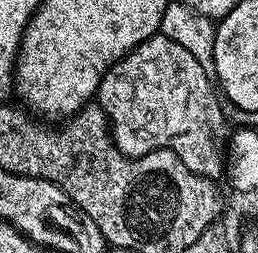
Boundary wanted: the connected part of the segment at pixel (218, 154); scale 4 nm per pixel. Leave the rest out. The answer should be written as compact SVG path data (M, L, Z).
M154 35L130 49L103 75L95 101L109 118L113 146L124 157L142 157L156 149L170 149L179 155L191 172L198 173L200 177L217 179L220 173L222 176L227 165L227 132L225 113L221 110L222 98L211 80L210 70L204 69L199 59L195 59L195 55L191 55L191 51L175 39Z

